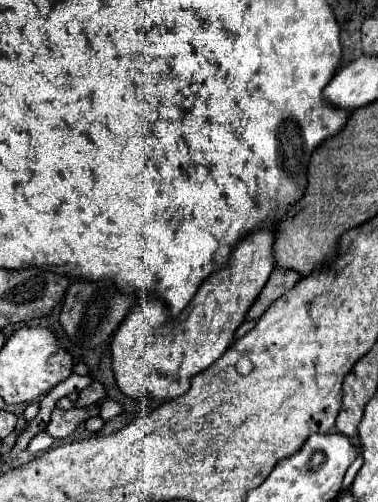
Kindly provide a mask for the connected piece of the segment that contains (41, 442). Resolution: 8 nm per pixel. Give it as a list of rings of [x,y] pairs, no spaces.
[[[39,432],[39,434],[29,442],[27,452],[29,452],[29,454],[37,454],[37,452],[49,448],[51,444],[53,444],[53,438],[51,438],[47,432]]]

